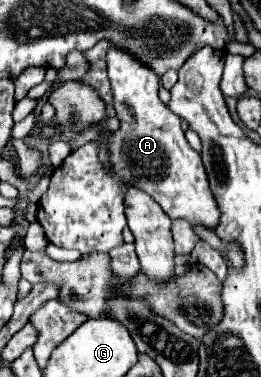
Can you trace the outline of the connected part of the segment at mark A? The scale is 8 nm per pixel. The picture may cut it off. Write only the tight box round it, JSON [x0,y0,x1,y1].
[37,48,221,254]

